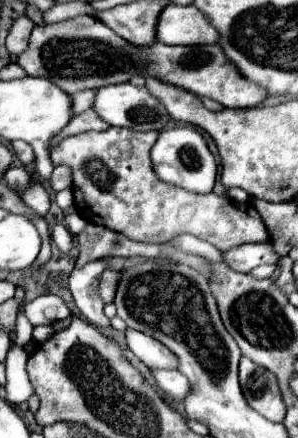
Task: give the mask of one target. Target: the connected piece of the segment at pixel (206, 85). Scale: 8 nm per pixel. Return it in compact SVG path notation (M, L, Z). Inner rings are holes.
M76 16L50 26L34 26L30 46L22 56L18 56L18 64L26 70L28 76L46 78L68 96L80 90L96 90L108 84L130 82L132 76L148 76L200 98L208 96L220 102L224 108L252 108L266 98L262 88L256 88L256 84L242 80L242 76L234 72L234 66L222 56L222 48L218 48L218 44L134 46L114 34L94 16Z

